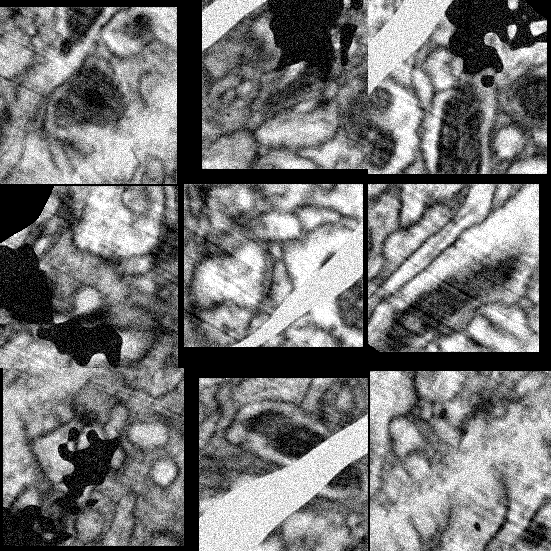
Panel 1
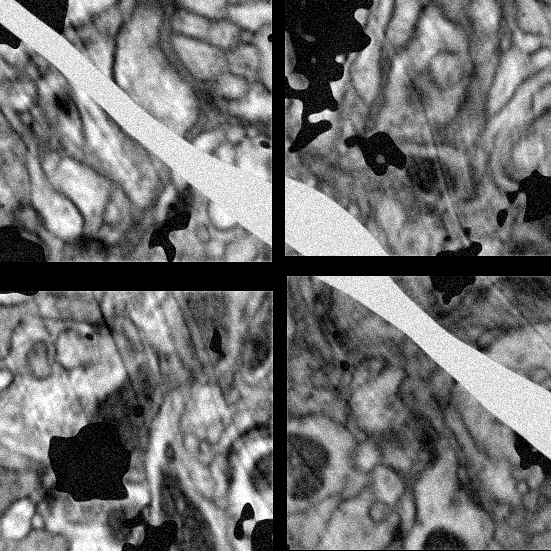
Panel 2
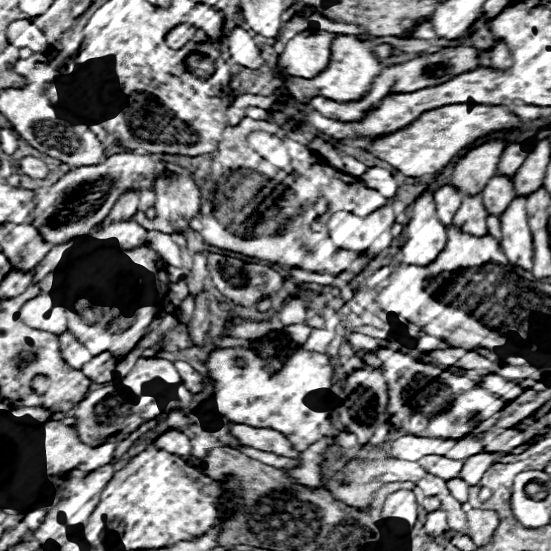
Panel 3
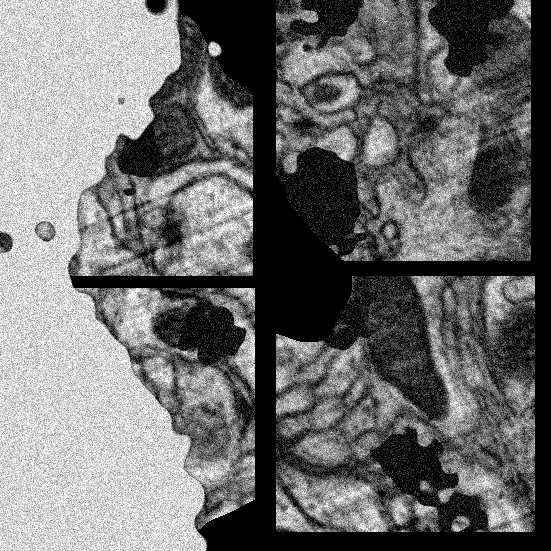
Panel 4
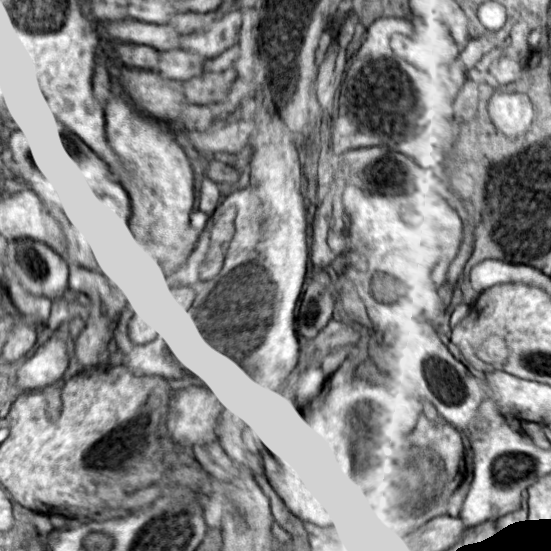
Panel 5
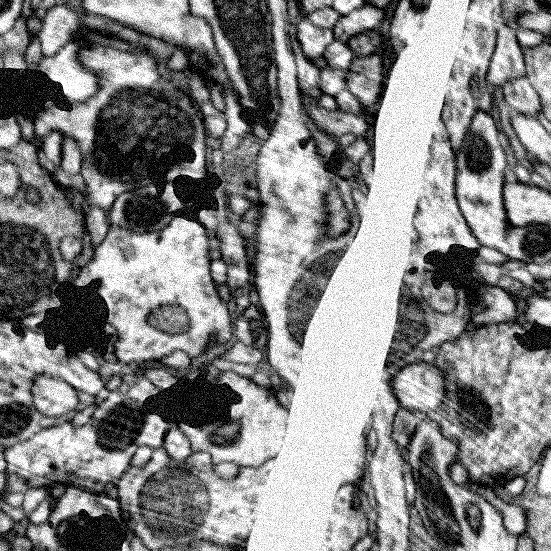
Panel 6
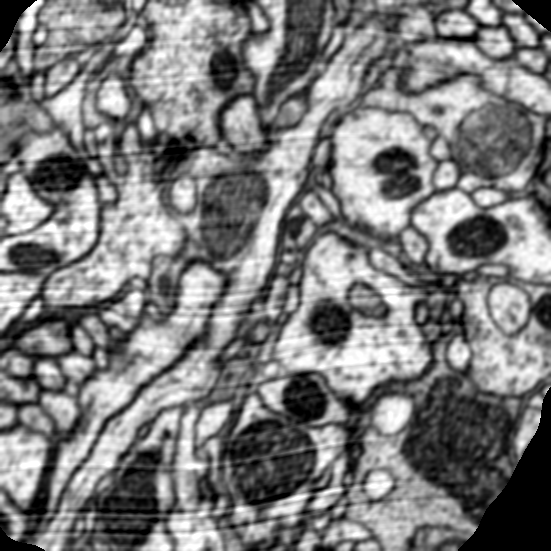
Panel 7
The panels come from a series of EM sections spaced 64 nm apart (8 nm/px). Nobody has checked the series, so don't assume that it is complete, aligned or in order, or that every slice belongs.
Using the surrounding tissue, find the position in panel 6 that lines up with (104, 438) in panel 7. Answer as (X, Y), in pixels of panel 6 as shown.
(289, 51)

